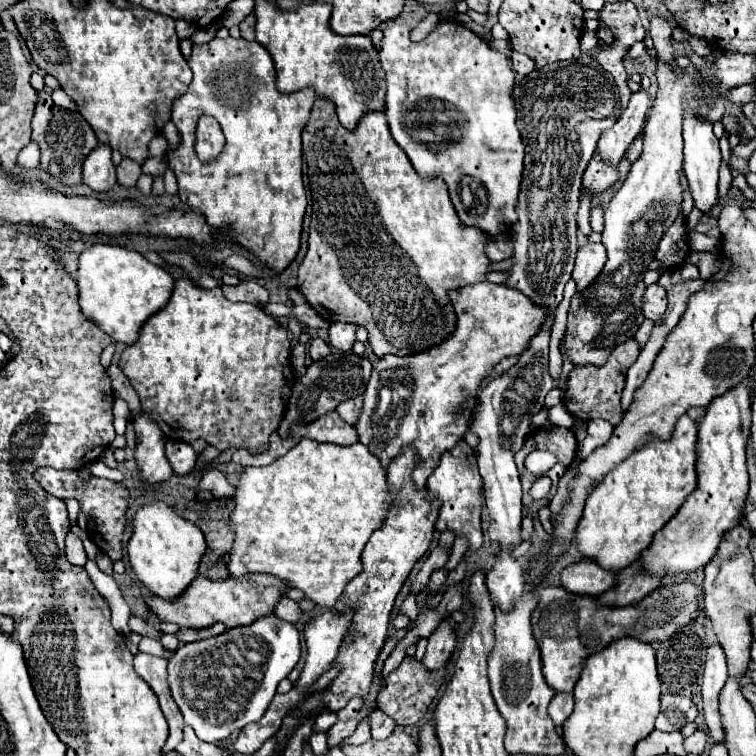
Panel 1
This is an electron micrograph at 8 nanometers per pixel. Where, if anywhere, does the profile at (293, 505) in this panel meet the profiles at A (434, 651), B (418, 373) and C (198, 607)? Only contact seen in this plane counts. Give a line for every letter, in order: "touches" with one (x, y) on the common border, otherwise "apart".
A: apart
B: touches (373, 454)
C: touches (262, 573)

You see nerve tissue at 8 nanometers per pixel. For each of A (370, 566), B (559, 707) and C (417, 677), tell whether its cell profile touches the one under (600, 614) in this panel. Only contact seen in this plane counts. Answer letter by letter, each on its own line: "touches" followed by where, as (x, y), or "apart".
A: apart
B: touches (563, 692)
C: apart

